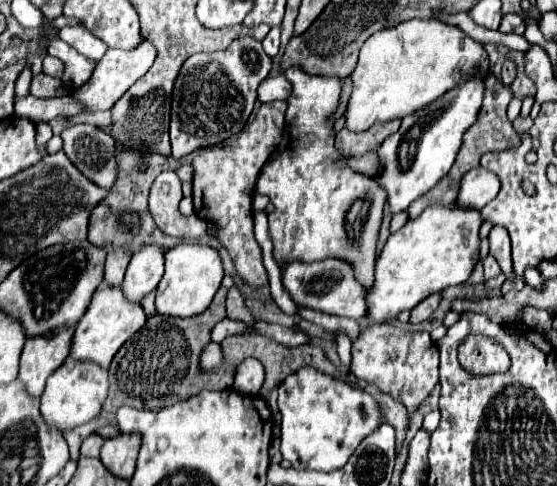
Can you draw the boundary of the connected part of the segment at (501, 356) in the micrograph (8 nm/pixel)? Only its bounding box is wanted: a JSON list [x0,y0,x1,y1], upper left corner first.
[458,336,510,374]

